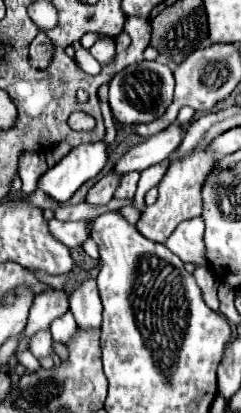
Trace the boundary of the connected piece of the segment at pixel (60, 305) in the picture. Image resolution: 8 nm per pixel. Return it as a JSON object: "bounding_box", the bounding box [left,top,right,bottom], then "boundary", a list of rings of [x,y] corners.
{"bounding_box":[18,288,68,350],"boundary":[[[54,288],[54,292],[42,292],[42,296],[36,296],[26,324],[26,336],[20,342],[18,350],[26,350],[28,338],[38,330],[48,330],[52,320],[62,316],[66,310],[68,310],[68,294],[64,290]]]}

